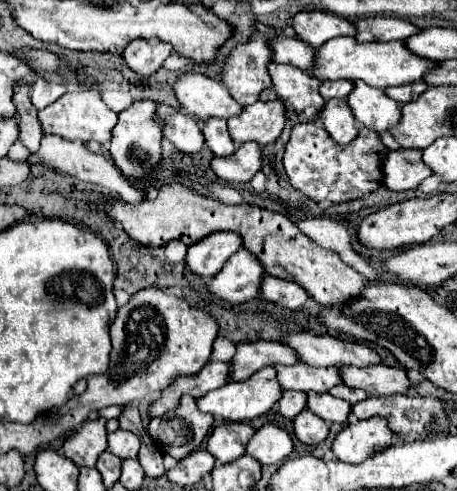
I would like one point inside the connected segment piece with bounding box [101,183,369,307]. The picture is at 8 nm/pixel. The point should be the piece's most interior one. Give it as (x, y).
(178, 212)

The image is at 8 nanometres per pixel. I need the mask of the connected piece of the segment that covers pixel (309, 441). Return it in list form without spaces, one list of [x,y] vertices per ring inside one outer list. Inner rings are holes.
[[[303,409],[301,415],[297,415],[297,417],[293,419],[293,431],[295,431],[295,435],[297,435],[297,439],[299,439],[301,443],[315,447],[315,445],[319,445],[319,443],[325,441],[327,433],[329,433],[329,427],[327,427],[327,423],[325,423],[321,417],[317,417],[313,411]]]

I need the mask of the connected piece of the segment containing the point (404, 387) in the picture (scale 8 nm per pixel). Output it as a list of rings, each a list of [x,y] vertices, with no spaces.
[[[383,363],[355,367],[339,365],[339,375],[347,387],[359,387],[367,395],[411,393],[411,381],[403,367],[387,367]]]

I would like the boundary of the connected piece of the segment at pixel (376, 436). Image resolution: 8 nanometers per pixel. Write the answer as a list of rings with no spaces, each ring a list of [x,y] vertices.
[[[381,417],[353,421],[333,441],[333,453],[341,461],[361,463],[381,447],[391,445],[391,429]]]

